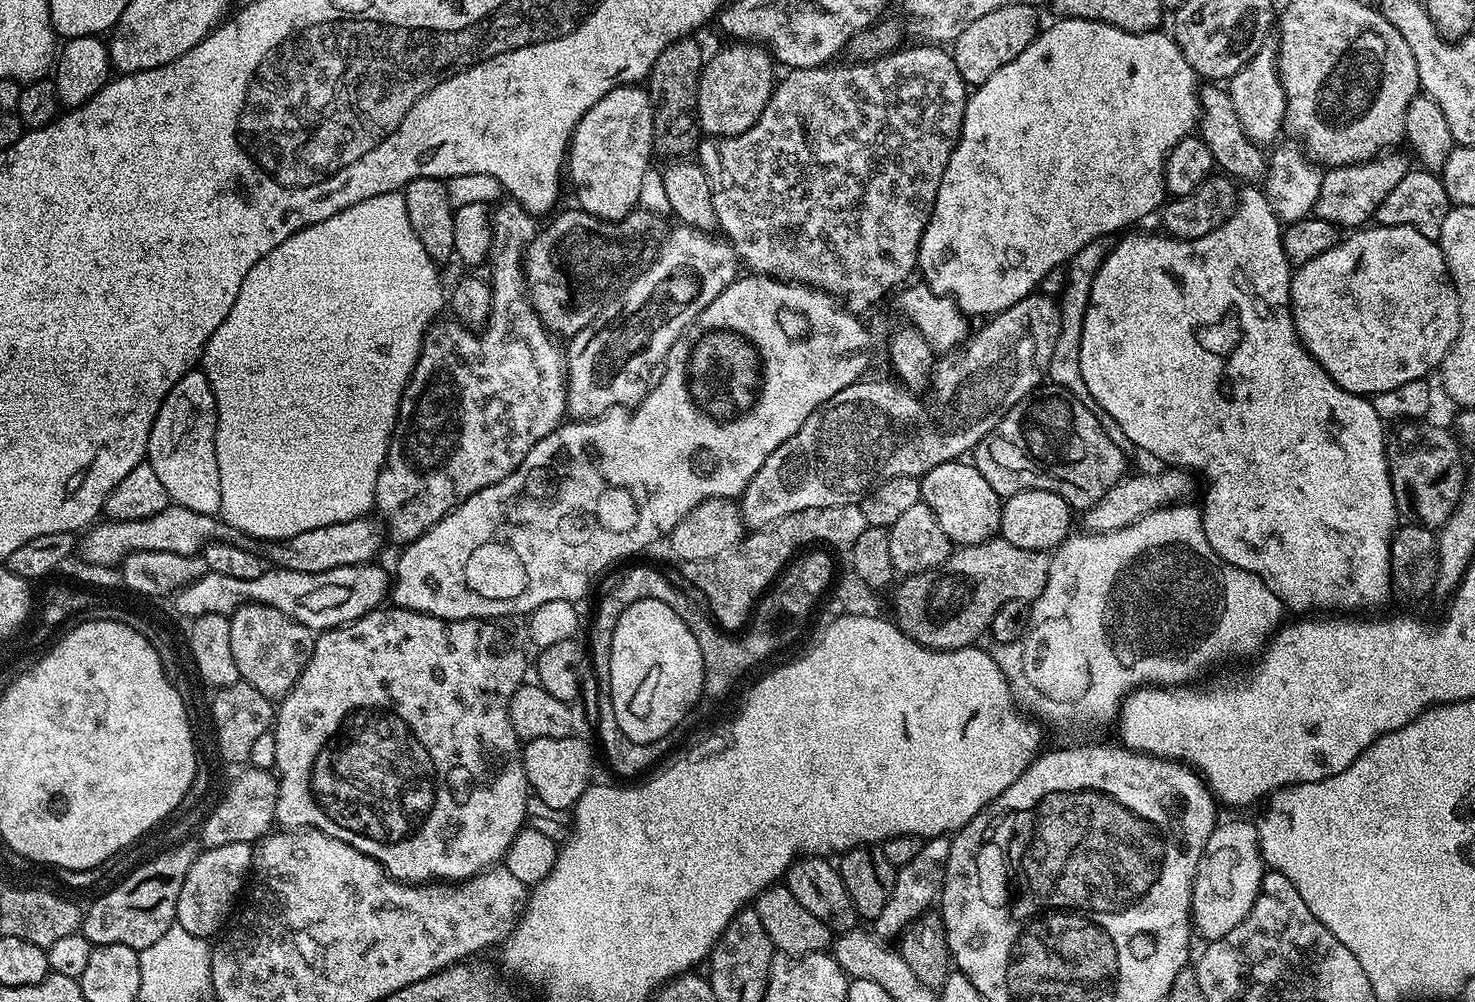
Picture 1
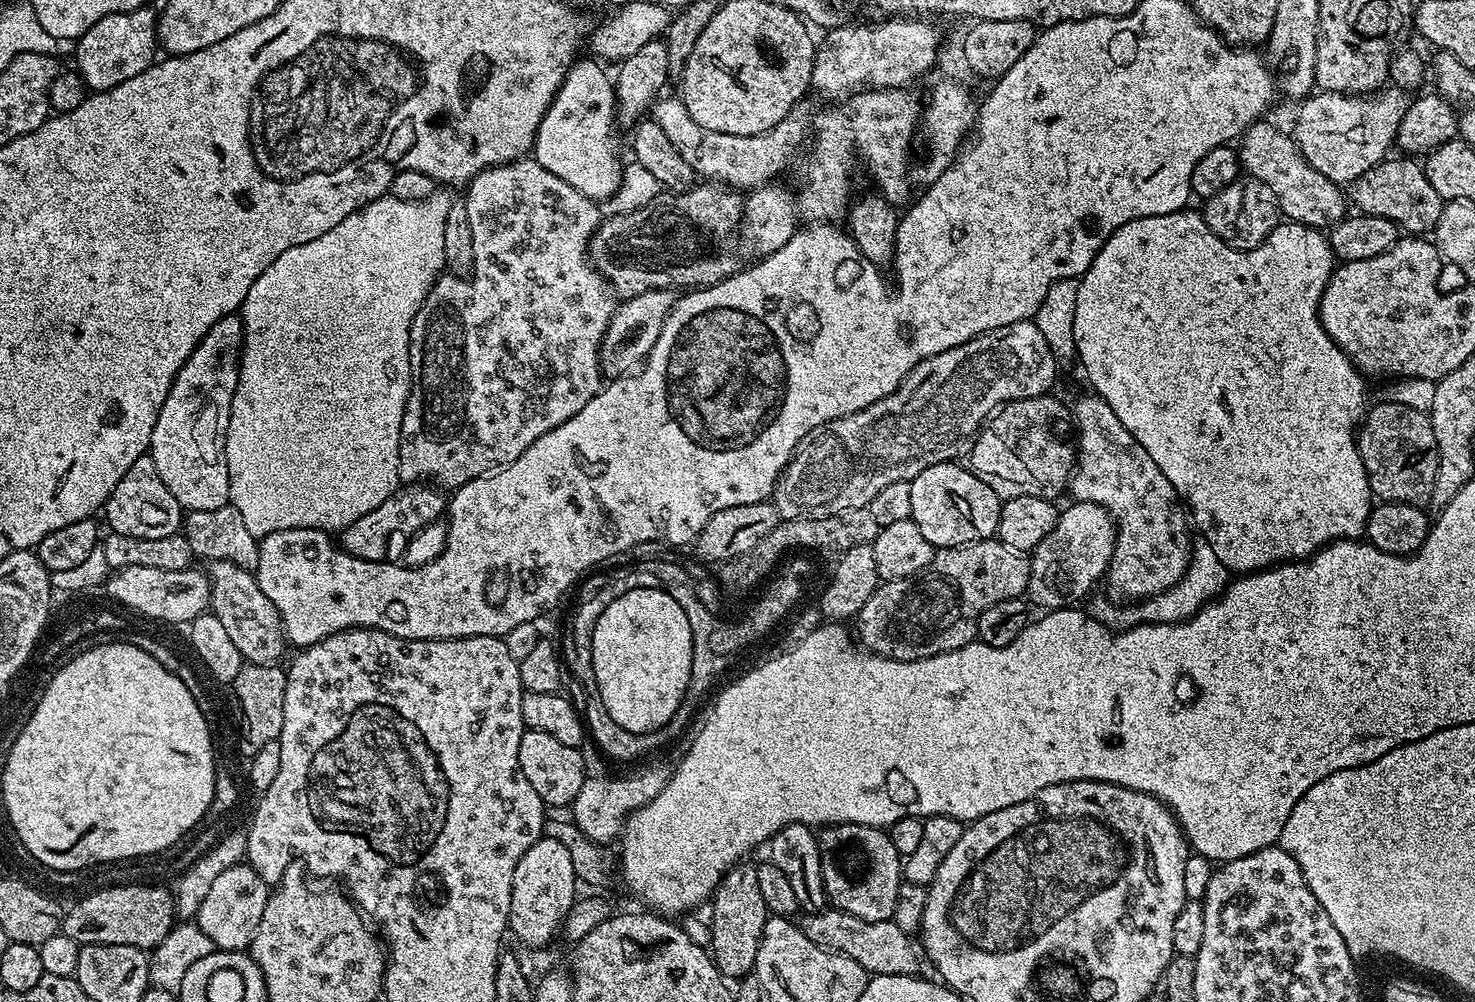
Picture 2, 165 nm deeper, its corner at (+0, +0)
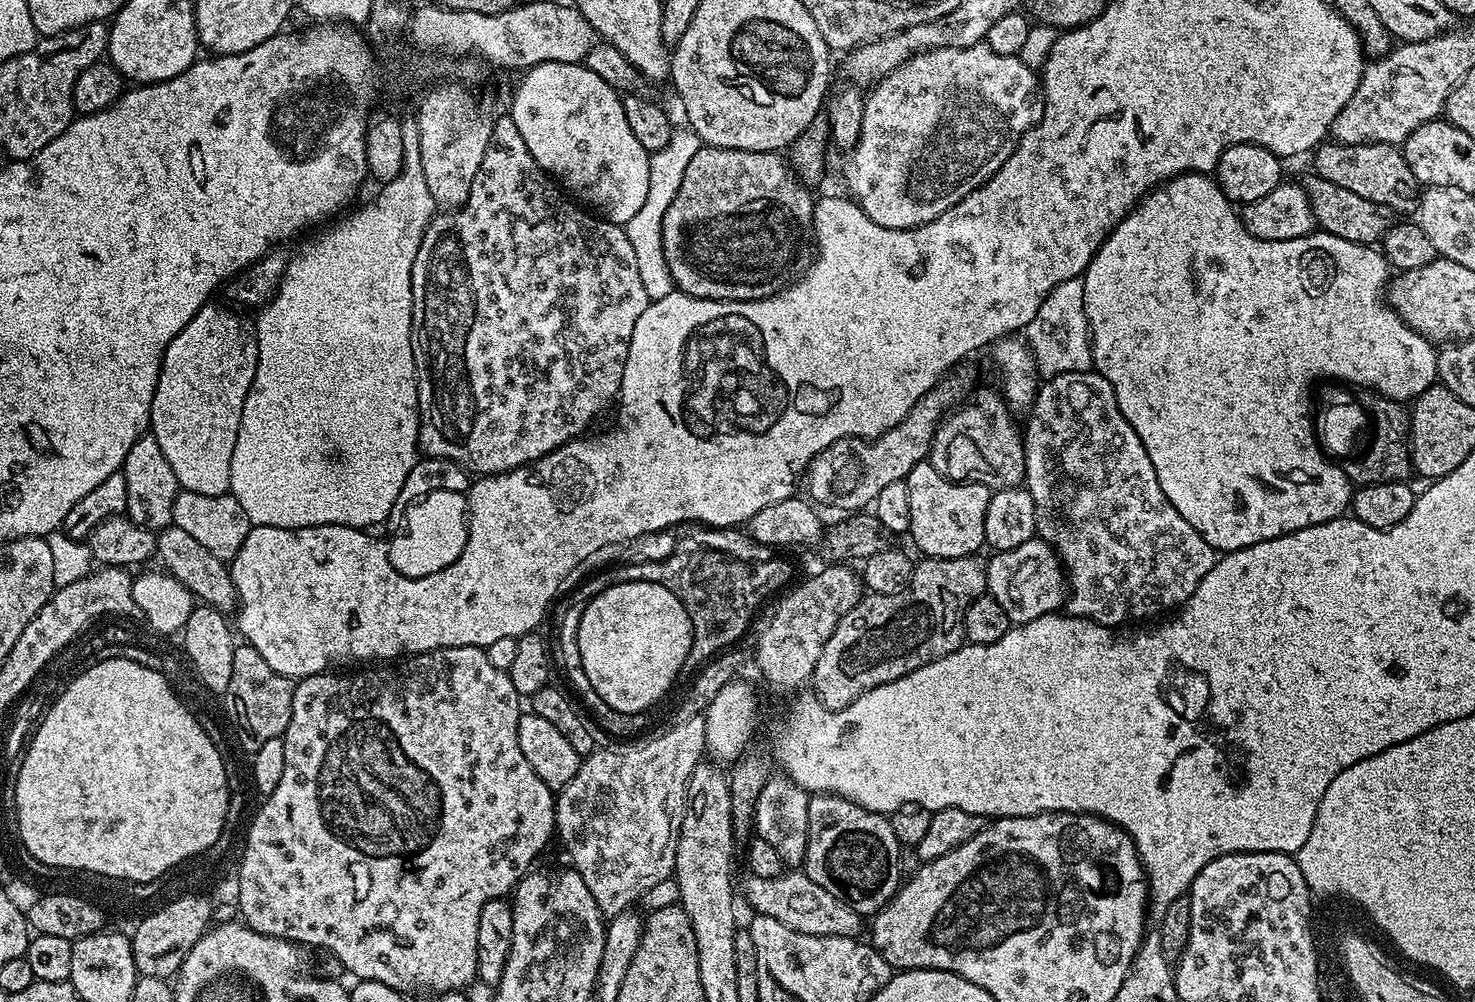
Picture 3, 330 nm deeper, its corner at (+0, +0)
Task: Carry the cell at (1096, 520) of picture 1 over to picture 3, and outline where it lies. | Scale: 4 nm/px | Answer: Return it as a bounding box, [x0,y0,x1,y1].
[986,539,1066,625]

